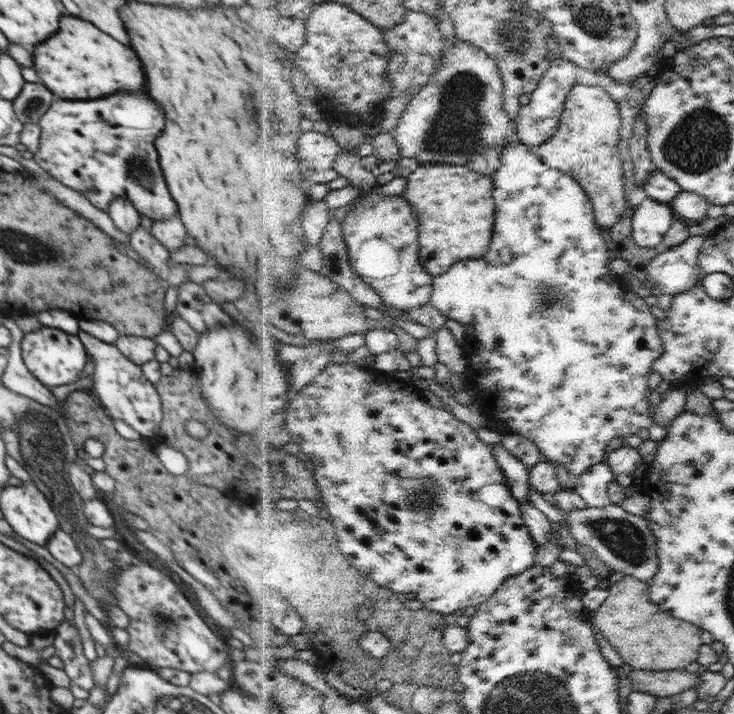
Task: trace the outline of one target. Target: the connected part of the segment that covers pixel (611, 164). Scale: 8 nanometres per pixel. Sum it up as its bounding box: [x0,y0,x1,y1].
[539,83,628,228]

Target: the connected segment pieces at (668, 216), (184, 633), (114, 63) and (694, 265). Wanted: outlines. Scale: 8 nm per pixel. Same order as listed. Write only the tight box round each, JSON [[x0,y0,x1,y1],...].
[[634,196,676,247],[114,563,239,674],[34,16,144,100],[647,235,702,296]]

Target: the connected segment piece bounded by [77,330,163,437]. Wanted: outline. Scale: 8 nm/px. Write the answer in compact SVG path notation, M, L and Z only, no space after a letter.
M79 330L78 335L86 355L94 362L94 379L90 394L103 407L106 415L132 426L141 436L158 437L163 420L163 405L155 386L146 380L140 365L131 362L114 344L106 344Z

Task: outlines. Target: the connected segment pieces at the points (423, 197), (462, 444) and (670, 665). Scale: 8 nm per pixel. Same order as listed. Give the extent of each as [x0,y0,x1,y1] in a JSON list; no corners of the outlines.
[[404,164,496,276],[286,362,537,615],[593,575,702,670]]

